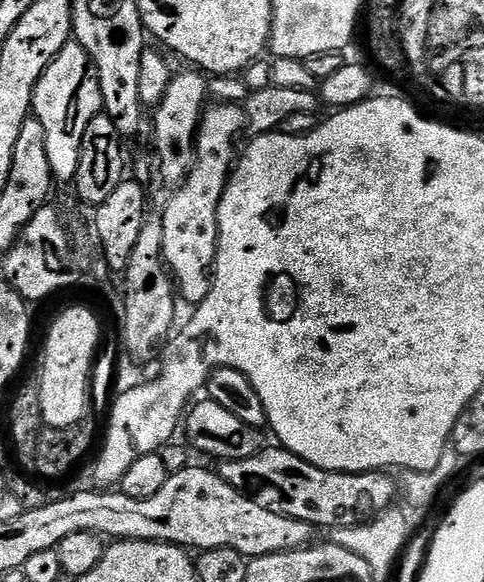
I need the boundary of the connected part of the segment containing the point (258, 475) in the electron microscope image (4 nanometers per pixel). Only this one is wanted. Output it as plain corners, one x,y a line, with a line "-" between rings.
262,448
250,458
230,458
219,467
224,482
255,500
259,508
267,508
267,512
310,522
315,528
344,528
376,519
394,505
396,494
398,497
398,483
396,486
388,473
334,474
295,456
290,450
269,449

